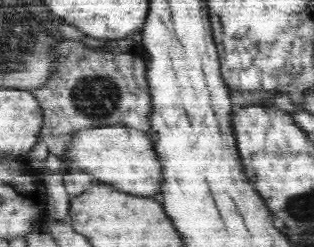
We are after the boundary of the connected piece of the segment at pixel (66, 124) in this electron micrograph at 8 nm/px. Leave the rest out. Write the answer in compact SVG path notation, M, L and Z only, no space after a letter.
M62 40L60 45L56 46L57 49L57 70L50 76L49 81L46 82L44 86L40 86L38 89L34 89L31 93L34 98L38 99L40 102L42 114L44 114L44 125L42 125L41 132L39 134L39 140L42 141L48 148L50 154L55 154L58 156L62 162L65 164L65 156L69 152L69 142L72 138L81 132L81 130L90 130L102 128L103 126L112 125L124 125L134 127L136 130L147 131L150 128L150 116L149 114L153 110L152 103L152 92L149 90L149 80L146 79L146 73L149 72L149 58L147 57L146 50L143 49L142 44L138 44L136 50L105 50L102 47L86 47L82 45L80 41L70 42L70 40Z

